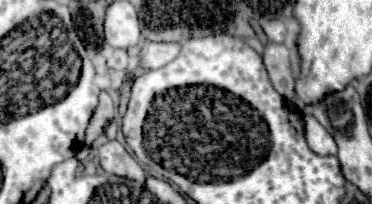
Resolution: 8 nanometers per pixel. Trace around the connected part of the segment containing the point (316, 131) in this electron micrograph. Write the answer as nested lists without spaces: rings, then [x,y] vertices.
[[[313,116],[303,118],[303,124],[305,124],[305,140],[315,154],[319,154],[319,156],[337,154],[337,144],[335,144],[333,136]]]

